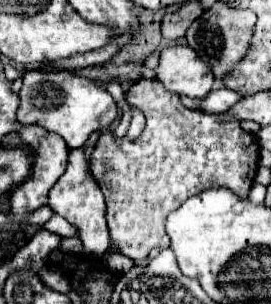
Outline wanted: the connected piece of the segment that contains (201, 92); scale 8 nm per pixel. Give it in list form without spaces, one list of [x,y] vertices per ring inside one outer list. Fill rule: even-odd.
[[[174,44],[160,50],[158,66],[154,68],[156,80],[172,90],[176,96],[204,98],[212,90],[214,74],[208,66],[190,50],[190,46]]]

